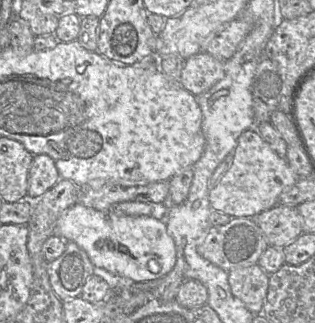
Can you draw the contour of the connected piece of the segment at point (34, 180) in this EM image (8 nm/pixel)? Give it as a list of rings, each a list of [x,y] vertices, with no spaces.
[[[45,154],[34,155],[29,170],[27,199],[35,201],[61,179],[55,162]]]

